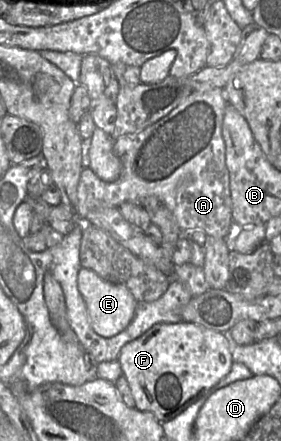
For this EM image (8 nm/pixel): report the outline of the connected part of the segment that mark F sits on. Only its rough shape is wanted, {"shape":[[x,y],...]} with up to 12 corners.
{"shape":[[156,323],[117,360],[136,408],[175,418],[230,372],[229,332]]}

